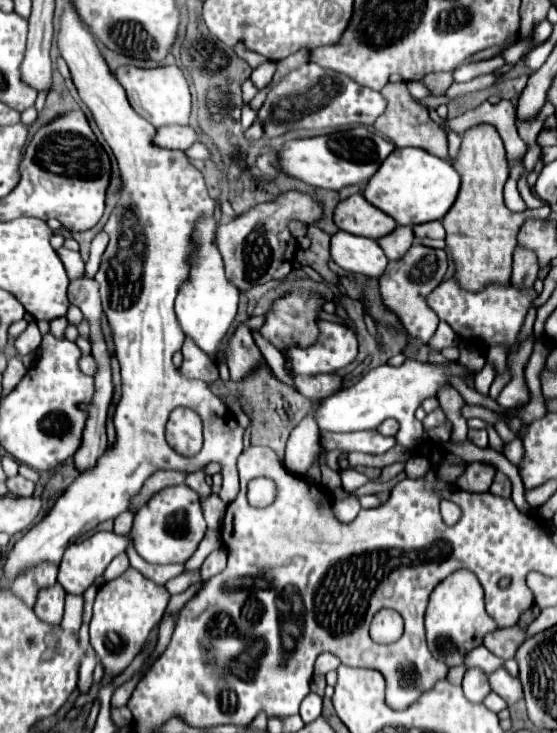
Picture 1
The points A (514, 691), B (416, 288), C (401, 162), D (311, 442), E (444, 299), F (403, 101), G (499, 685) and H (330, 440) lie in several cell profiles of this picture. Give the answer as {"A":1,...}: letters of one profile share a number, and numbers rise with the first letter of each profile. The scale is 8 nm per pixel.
{"A":1,"B":2,"C":3,"D":4,"E":5,"F":6,"G":1,"H":7}

